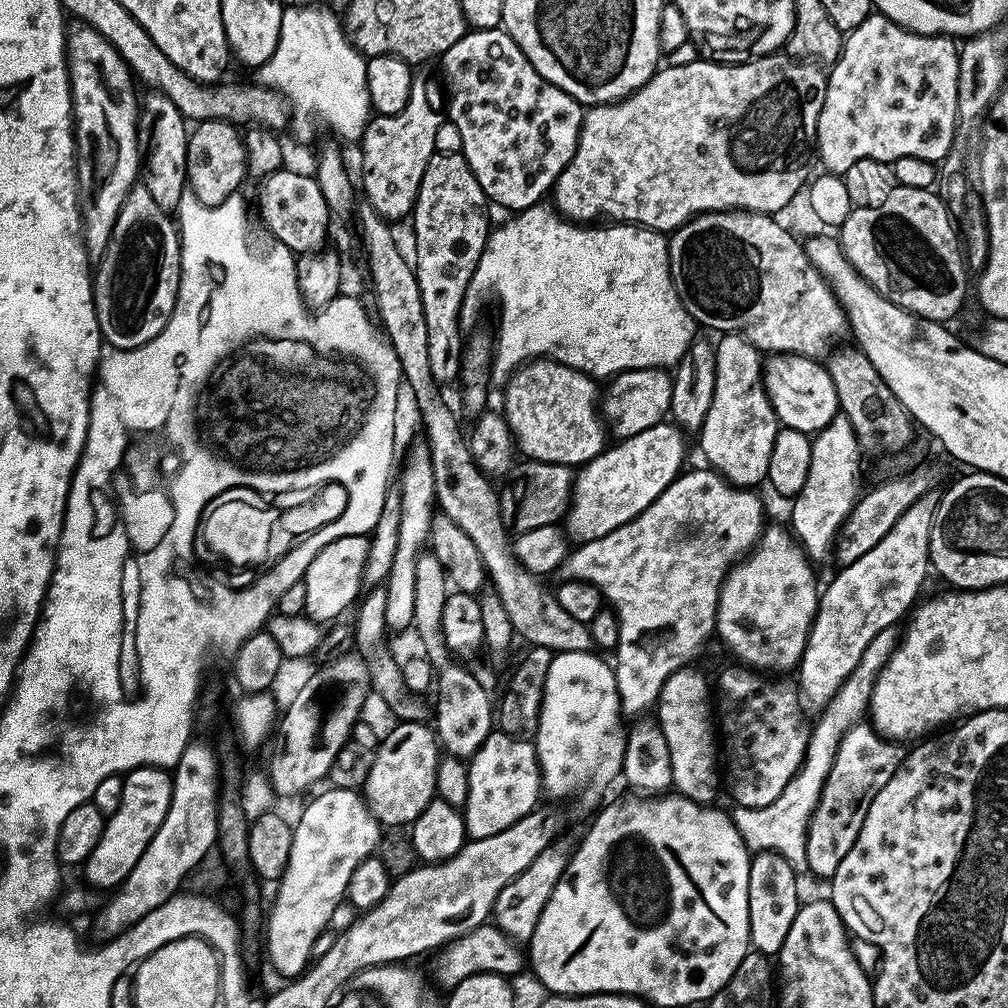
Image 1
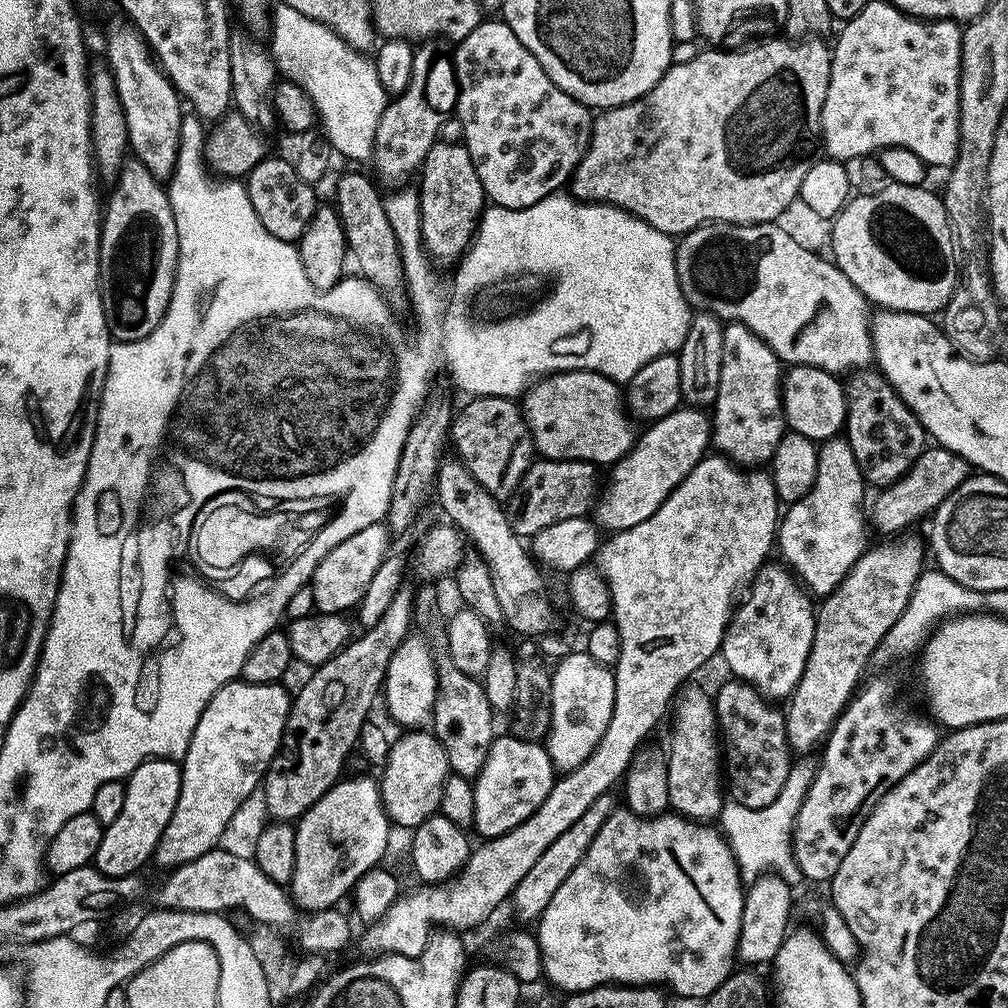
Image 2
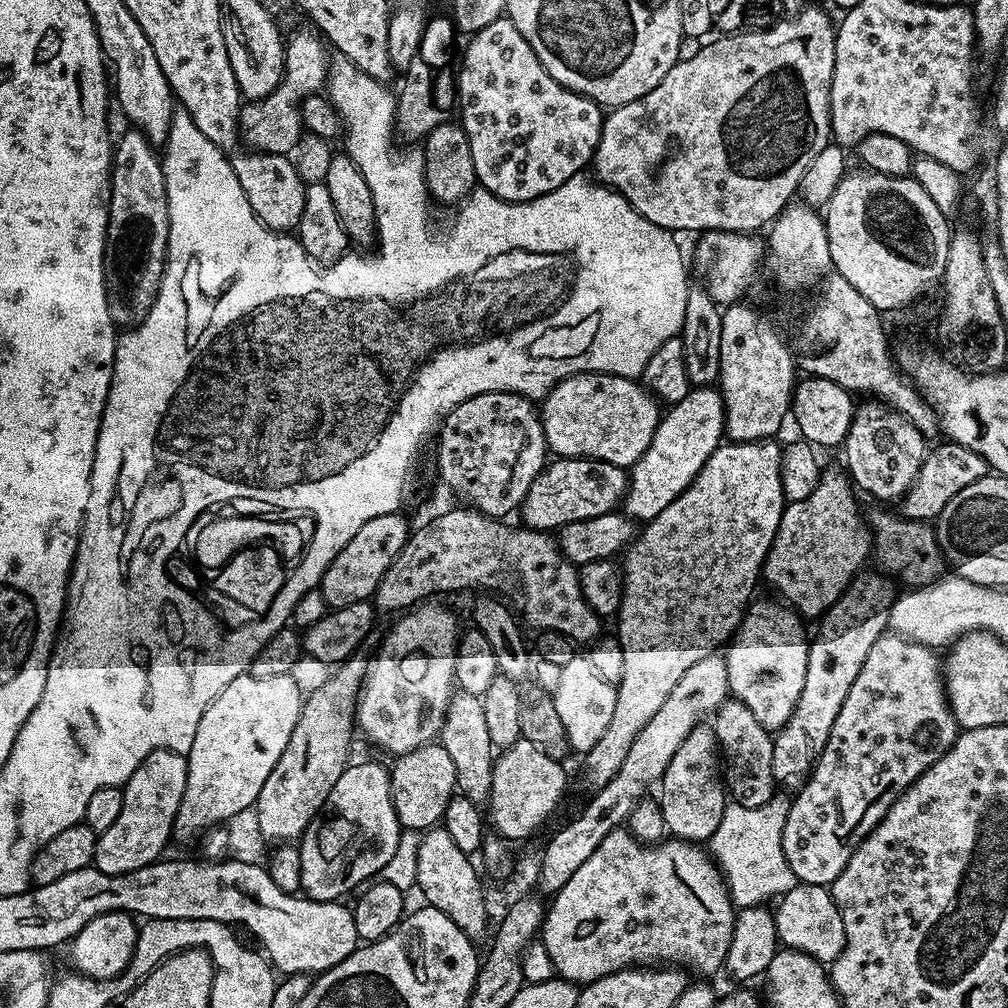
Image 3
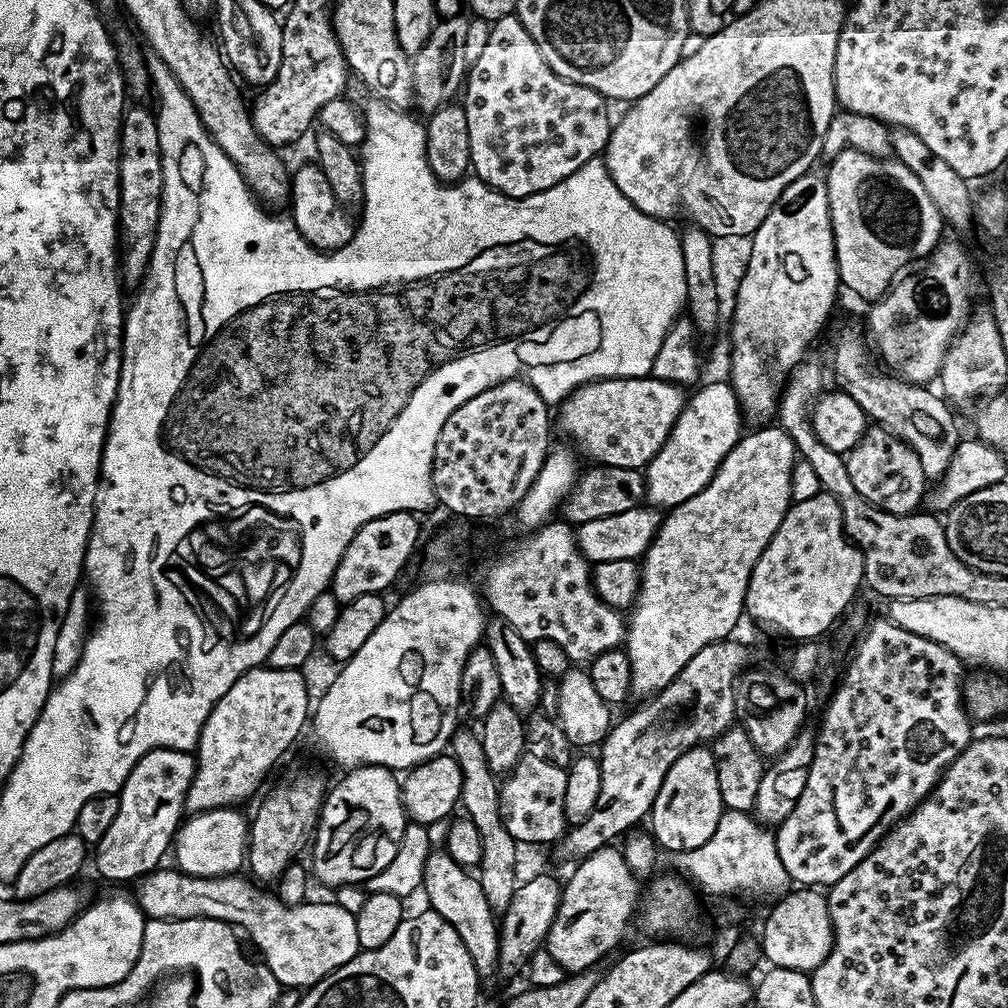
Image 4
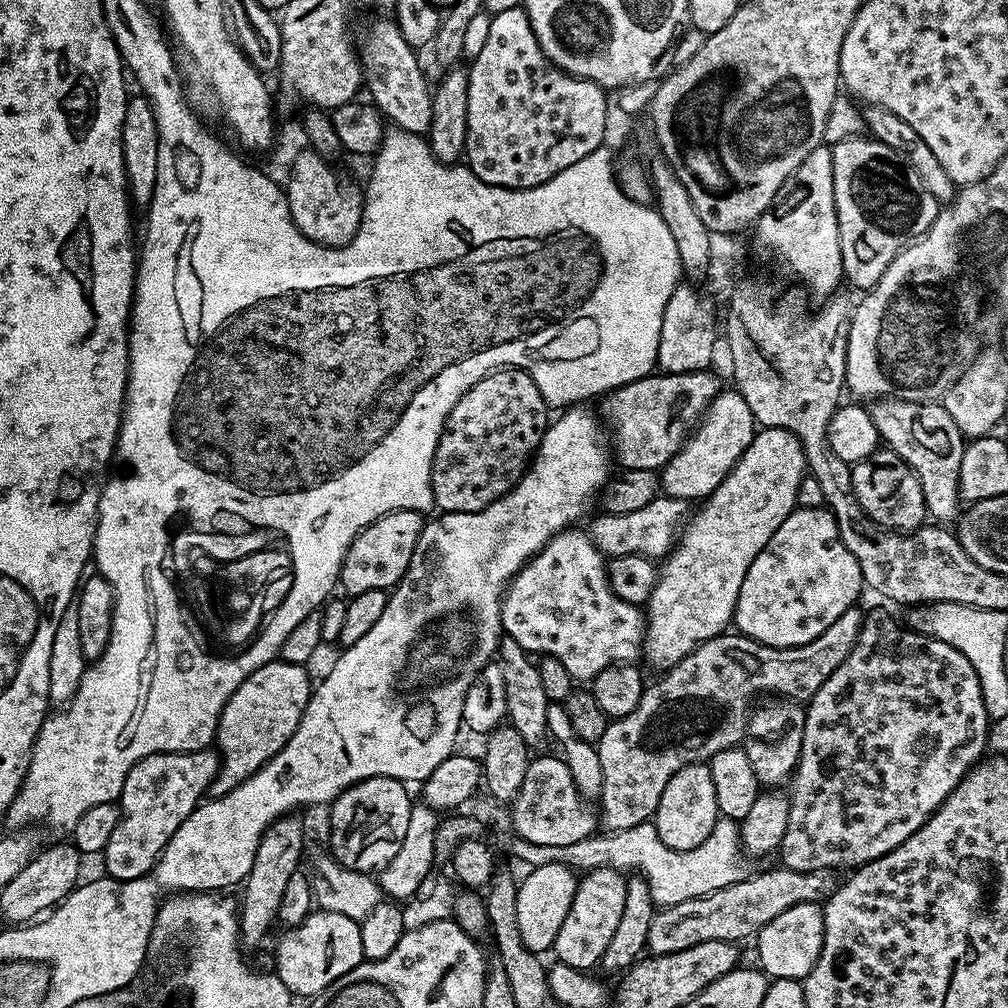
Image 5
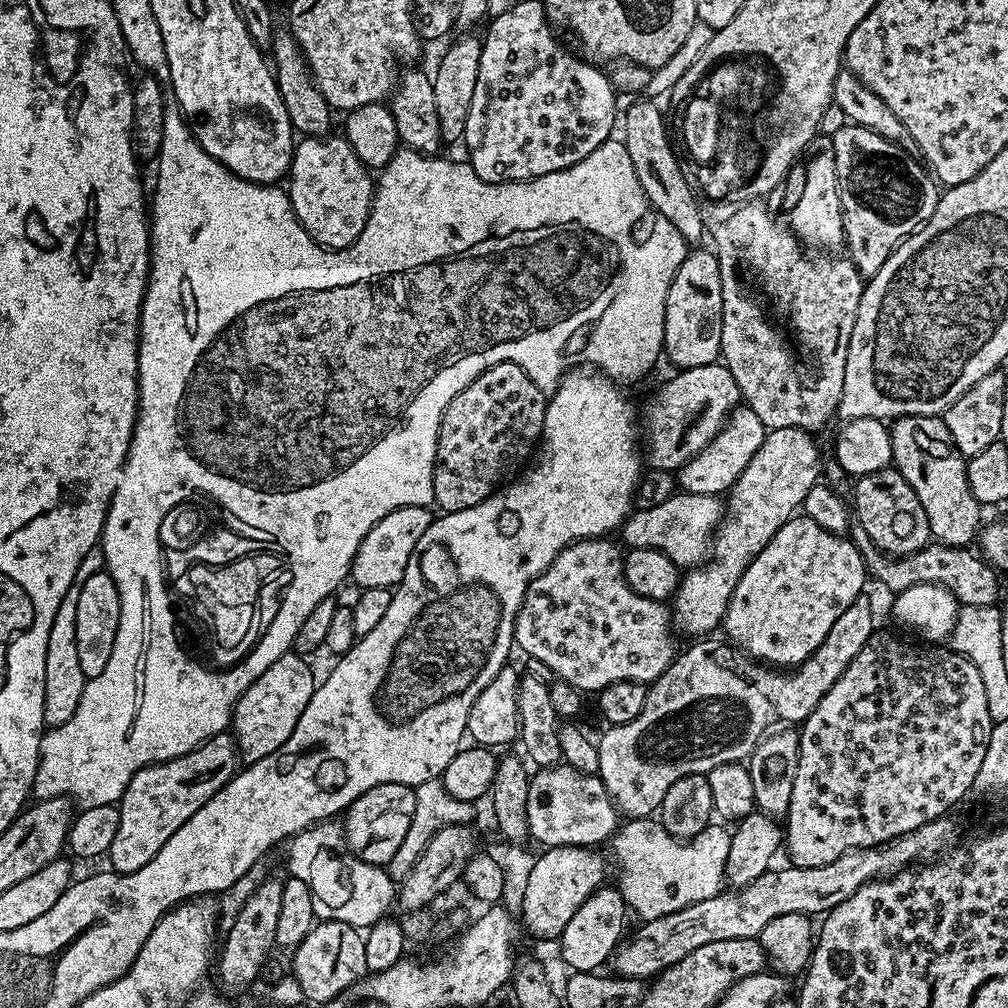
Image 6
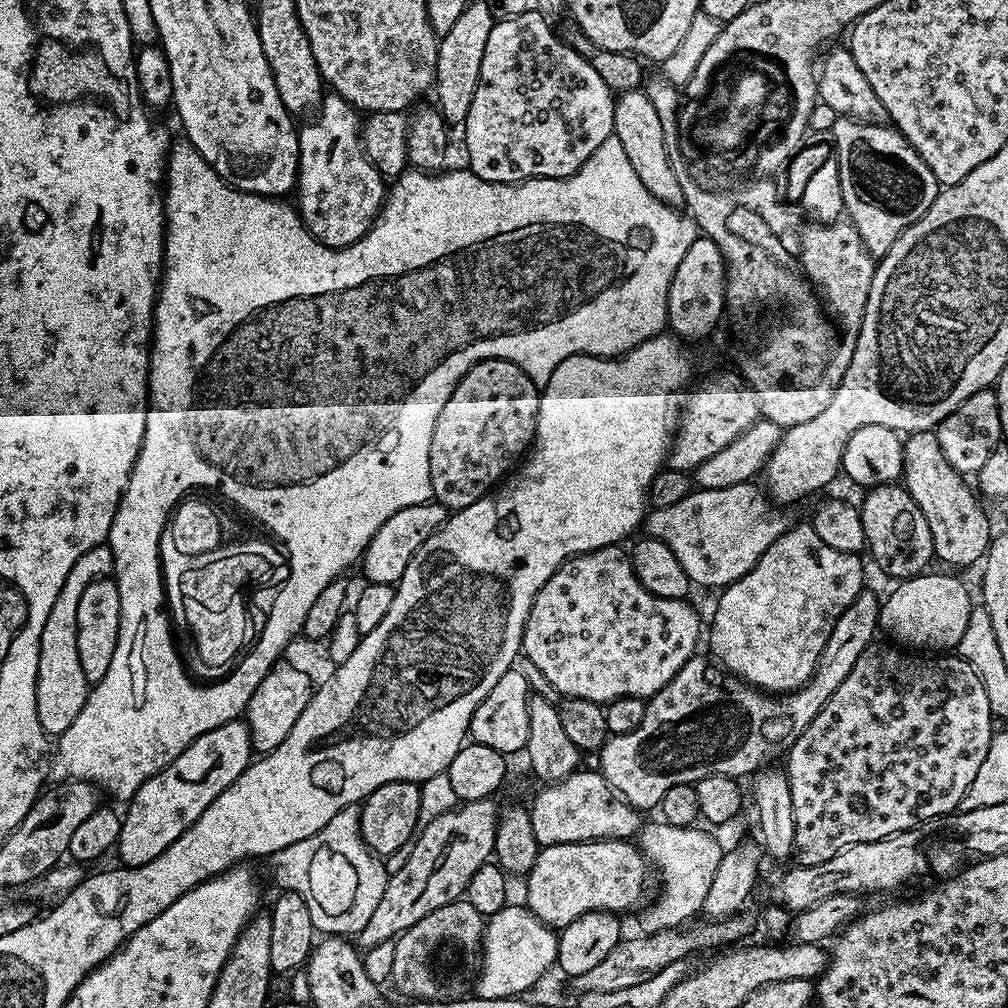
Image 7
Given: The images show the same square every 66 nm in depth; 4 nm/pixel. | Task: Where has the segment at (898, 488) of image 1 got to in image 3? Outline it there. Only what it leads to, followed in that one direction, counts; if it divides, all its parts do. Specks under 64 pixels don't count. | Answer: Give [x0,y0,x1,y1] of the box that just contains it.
[899,443,989,521]

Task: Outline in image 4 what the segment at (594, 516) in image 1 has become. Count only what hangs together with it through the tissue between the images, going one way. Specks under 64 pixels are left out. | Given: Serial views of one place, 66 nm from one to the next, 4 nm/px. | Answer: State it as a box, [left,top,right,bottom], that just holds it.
[643,382,742,510]

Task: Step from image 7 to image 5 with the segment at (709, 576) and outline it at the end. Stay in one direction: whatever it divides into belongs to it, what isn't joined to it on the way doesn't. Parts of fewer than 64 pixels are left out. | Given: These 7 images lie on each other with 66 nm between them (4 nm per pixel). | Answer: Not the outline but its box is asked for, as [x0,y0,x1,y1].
[590,495,690,562]

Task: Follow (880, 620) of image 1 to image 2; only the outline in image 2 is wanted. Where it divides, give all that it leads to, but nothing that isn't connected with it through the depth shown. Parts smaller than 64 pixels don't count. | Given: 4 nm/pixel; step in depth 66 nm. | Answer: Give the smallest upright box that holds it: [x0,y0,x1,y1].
[784,536,926,749]

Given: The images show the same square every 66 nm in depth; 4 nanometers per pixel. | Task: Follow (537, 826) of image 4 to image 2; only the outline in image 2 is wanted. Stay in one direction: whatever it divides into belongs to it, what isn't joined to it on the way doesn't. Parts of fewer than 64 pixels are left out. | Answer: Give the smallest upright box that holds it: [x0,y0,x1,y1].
[474,734,558,840]

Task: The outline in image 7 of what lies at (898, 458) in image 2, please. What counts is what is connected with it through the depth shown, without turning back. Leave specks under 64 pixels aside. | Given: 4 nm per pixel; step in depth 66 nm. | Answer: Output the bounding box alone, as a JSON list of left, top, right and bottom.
[858,482,934,582]

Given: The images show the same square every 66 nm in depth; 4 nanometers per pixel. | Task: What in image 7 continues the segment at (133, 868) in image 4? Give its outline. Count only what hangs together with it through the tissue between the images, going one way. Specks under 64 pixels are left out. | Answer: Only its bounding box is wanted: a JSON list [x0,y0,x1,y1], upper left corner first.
[115,719,253,868]

